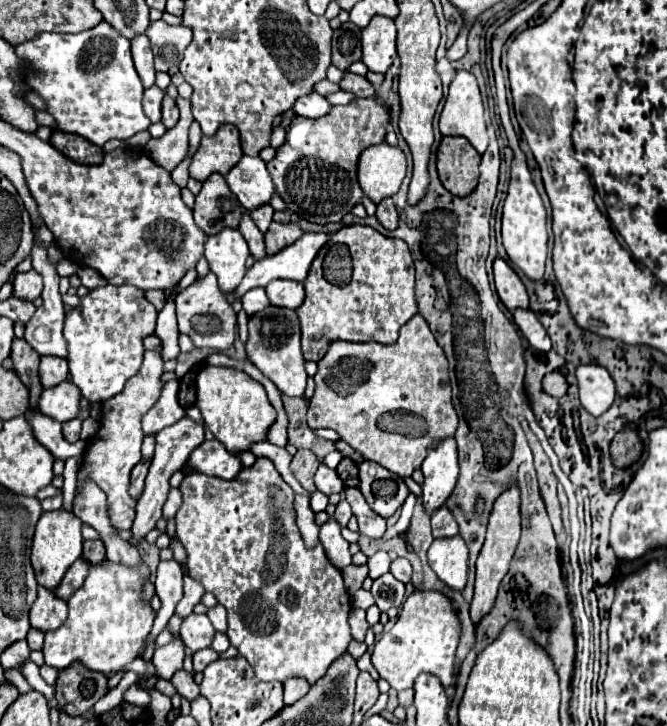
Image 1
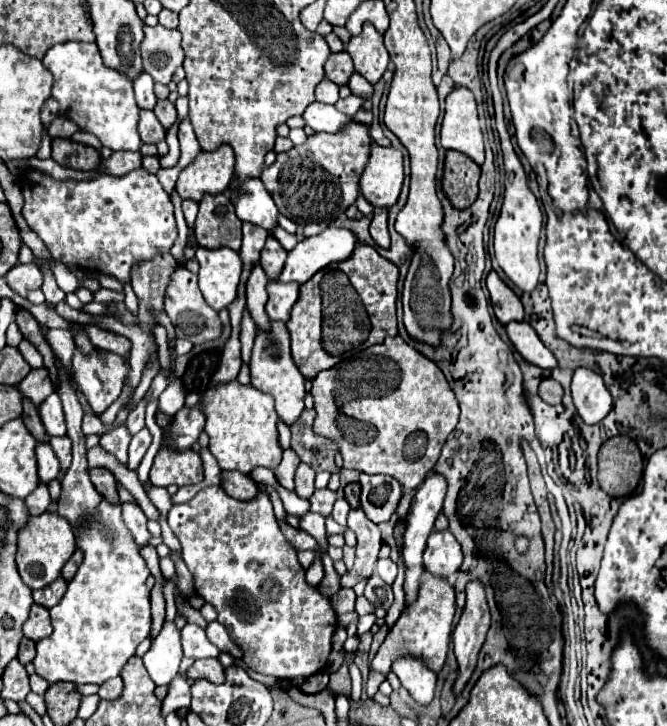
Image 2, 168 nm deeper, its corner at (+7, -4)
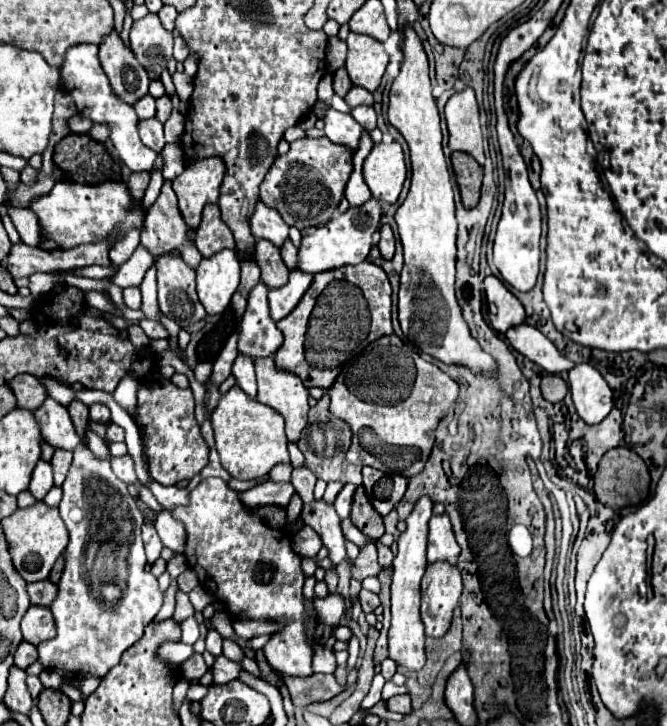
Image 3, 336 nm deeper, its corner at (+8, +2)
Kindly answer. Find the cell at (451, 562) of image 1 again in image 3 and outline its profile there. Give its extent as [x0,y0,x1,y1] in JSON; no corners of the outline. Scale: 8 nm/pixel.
[428,513,460,563]

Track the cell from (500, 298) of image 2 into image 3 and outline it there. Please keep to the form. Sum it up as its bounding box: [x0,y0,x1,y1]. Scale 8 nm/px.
[482,275,526,333]

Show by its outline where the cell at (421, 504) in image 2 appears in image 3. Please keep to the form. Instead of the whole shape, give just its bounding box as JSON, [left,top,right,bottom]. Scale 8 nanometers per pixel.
[388,497,432,671]

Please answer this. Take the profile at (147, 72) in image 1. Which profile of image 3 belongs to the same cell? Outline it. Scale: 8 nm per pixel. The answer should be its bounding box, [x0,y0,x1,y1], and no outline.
[134,95,156,121]

